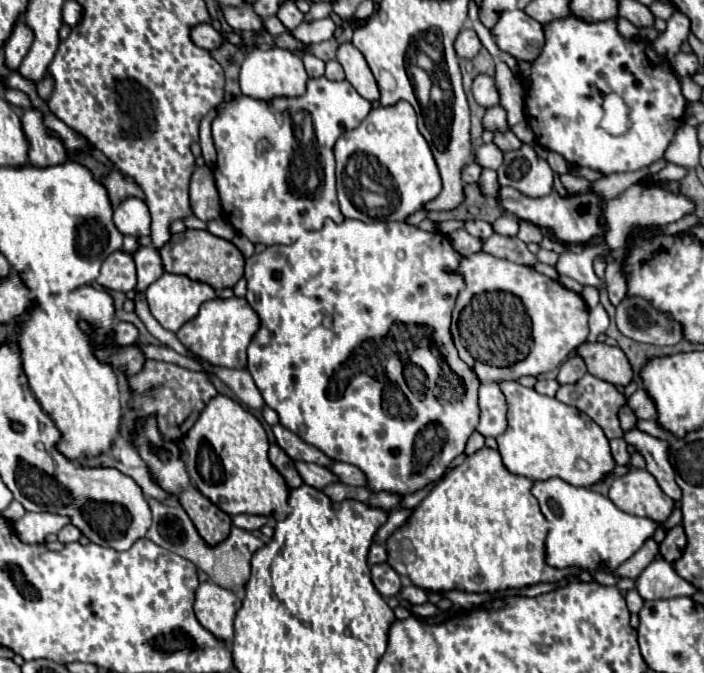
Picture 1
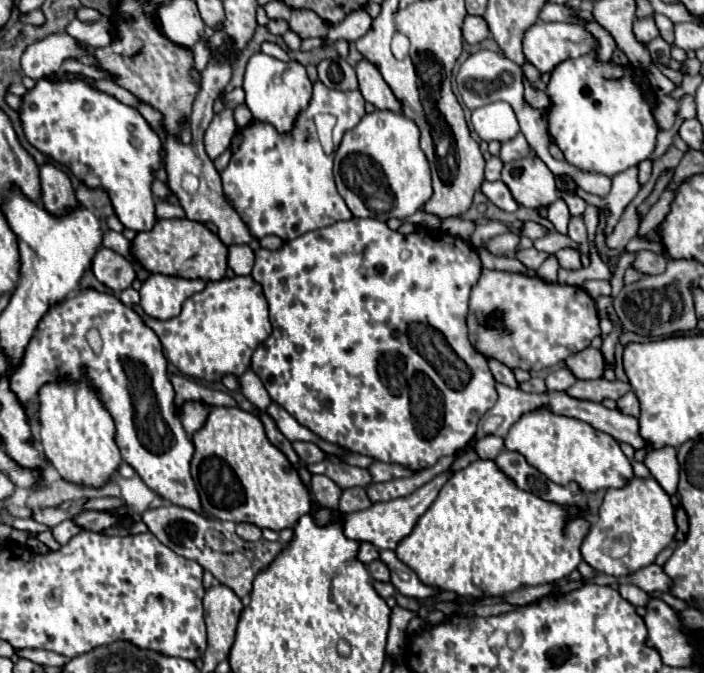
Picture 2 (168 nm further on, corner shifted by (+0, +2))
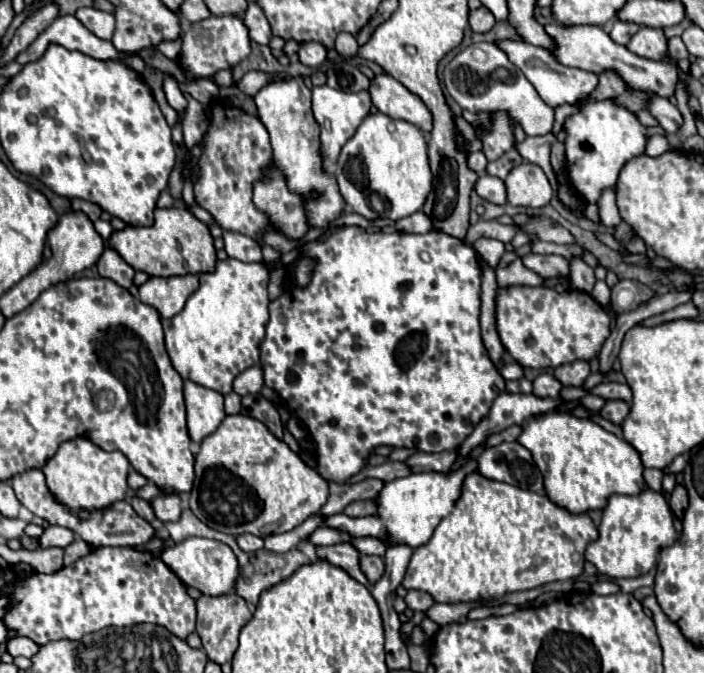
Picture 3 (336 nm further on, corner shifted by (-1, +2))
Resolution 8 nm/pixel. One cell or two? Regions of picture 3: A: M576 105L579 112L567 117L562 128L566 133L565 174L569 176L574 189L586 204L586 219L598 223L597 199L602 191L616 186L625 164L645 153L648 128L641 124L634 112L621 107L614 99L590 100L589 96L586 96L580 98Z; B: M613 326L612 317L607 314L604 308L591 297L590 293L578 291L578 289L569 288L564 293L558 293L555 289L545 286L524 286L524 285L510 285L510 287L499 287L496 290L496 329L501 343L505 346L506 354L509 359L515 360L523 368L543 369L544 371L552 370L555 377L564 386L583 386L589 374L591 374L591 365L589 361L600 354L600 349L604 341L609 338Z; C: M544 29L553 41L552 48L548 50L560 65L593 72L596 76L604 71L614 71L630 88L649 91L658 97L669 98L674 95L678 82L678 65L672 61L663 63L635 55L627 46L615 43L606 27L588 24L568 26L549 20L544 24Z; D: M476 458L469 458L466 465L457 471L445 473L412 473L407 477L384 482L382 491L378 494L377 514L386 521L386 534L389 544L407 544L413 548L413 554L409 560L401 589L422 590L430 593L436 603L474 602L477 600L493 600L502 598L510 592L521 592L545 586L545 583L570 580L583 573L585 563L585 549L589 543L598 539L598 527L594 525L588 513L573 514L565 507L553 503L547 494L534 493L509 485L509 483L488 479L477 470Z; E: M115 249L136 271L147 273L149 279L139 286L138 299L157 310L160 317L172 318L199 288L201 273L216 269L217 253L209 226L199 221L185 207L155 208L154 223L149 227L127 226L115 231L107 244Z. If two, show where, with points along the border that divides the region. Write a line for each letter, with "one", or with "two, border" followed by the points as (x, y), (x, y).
A: one
B: two, border (588, 361), (583, 359), (572, 360), (551, 369)
C: one
D: two, border (476, 470), (462, 480), (452, 509), (428, 539), (413, 548)
E: two, border (150, 276), (173, 276), (187, 273), (197, 276)

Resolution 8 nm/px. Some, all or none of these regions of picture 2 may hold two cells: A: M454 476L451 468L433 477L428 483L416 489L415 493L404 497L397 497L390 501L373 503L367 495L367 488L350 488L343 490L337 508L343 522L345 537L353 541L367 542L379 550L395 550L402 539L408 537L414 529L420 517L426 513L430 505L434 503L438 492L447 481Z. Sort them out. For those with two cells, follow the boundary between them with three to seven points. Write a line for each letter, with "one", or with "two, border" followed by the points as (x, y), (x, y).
A: two, border (373, 504), (362, 510), (340, 514)

